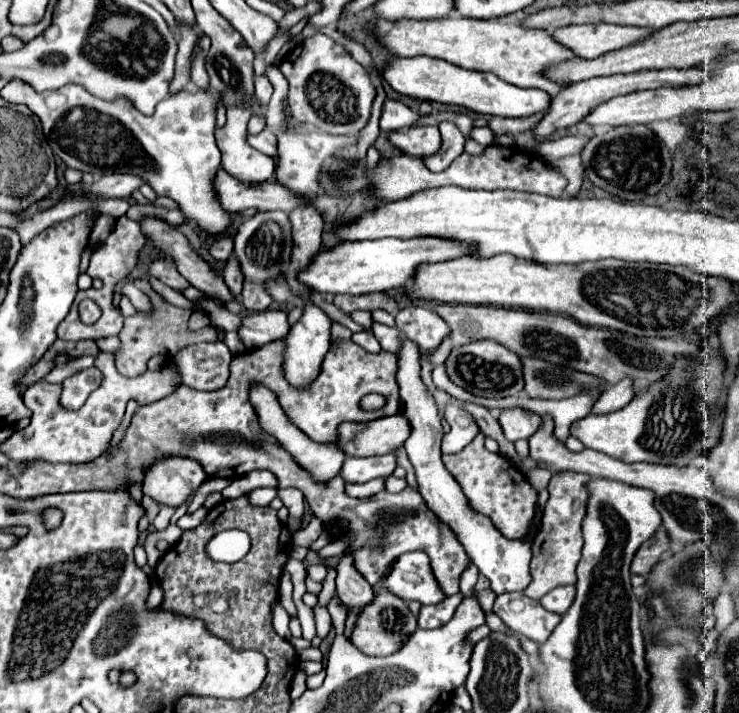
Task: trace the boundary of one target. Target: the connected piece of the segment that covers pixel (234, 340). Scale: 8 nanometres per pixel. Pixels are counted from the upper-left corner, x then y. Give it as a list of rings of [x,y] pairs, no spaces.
[[[230,331],[230,333],[226,333],[226,341],[224,341],[226,345],[228,345],[228,349],[236,355],[236,353],[244,353],[244,345],[242,345],[242,341],[240,341],[240,337],[238,337],[238,333],[236,331]]]

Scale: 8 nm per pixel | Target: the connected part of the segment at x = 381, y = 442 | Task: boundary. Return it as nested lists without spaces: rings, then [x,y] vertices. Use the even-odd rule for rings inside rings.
[[[402,415],[380,417],[368,423],[340,423],[336,445],[348,457],[386,455],[400,447],[410,433],[410,425]]]

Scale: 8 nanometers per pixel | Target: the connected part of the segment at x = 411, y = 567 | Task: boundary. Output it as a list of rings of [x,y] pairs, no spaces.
[[[424,551],[400,555],[390,573],[382,579],[382,587],[394,595],[400,595],[404,601],[414,599],[422,605],[440,603],[440,599],[446,599],[432,575],[430,559],[424,555]]]

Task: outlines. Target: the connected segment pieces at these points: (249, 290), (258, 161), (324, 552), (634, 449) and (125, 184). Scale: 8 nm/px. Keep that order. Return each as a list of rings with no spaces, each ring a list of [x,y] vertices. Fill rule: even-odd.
[[[260,211],[254,217],[246,219],[236,235],[234,235],[234,255],[242,265],[244,271],[244,291],[242,291],[242,305],[246,311],[266,311],[272,303],[270,295],[262,289],[260,279],[276,279],[290,263],[292,253],[292,235],[290,235],[290,221],[284,211]]]
[[[242,101],[241,104],[234,108],[226,109],[226,125],[222,128],[216,128],[216,143],[222,153],[222,167],[242,183],[262,183],[268,181],[274,175],[274,159],[256,151],[246,143],[247,124],[252,117],[252,109],[248,101]]]
[[[346,539],[334,540],[318,551],[321,558],[329,558],[332,556],[341,556],[346,549]]]
[[[644,391],[644,395],[636,395],[620,411],[606,415],[588,415],[584,419],[574,421],[570,427],[570,433],[578,437],[584,443],[584,447],[608,453],[610,457],[628,463],[652,459],[652,455],[648,455],[648,447],[644,447],[644,431],[648,431],[648,391]]]
[[[116,173],[116,175],[102,175],[100,179],[96,179],[88,191],[90,193],[100,193],[102,197],[110,199],[110,197],[126,197],[130,193],[134,193],[144,181],[136,175],[128,175],[128,173]]]

